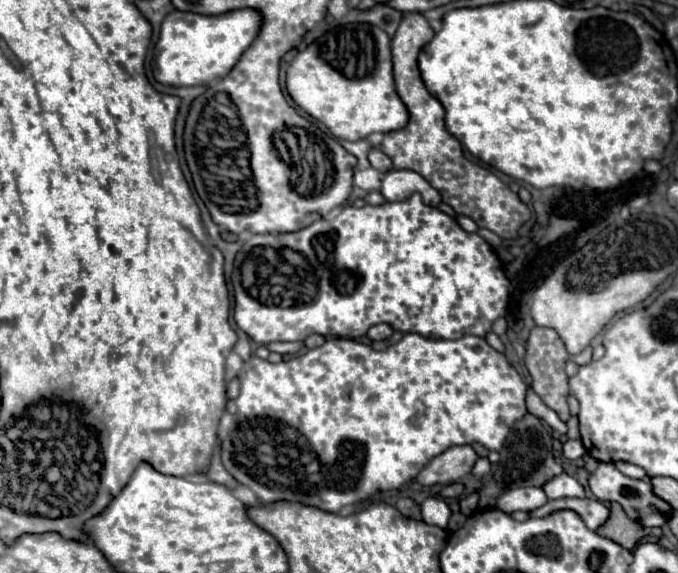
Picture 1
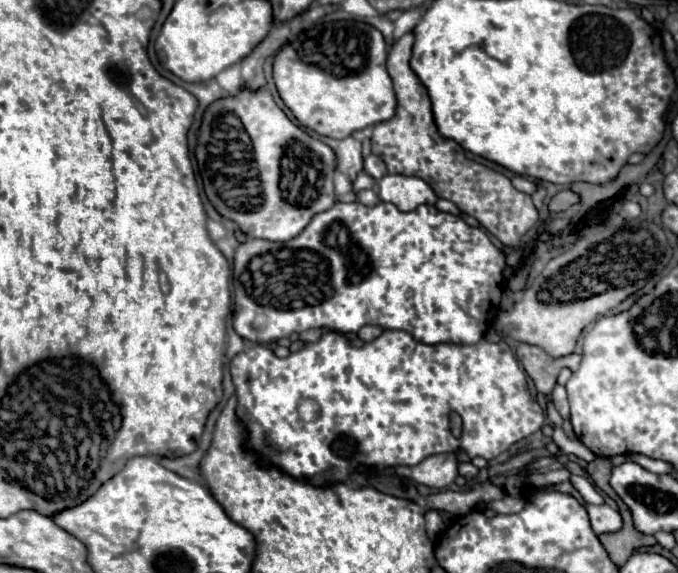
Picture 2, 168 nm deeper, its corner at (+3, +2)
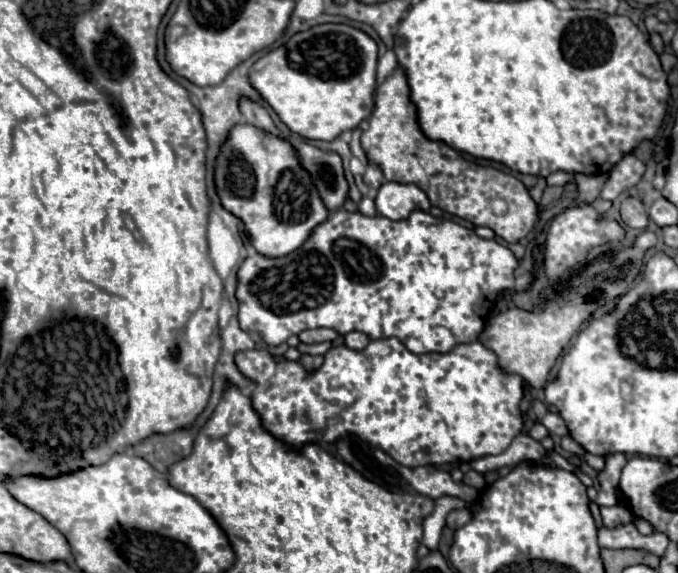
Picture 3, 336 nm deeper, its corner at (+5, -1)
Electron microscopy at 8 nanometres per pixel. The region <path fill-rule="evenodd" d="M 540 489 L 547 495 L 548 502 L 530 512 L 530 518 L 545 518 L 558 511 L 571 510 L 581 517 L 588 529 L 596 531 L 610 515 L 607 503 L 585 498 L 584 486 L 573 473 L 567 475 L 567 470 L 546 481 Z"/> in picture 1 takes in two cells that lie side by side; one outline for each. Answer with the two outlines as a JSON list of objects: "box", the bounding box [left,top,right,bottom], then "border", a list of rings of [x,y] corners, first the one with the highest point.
[{"box":[541,470,585,500],"border":[[[563,470],[550,481],[546,481],[541,488],[548,500],[563,500],[565,498],[585,498],[584,486],[575,478],[574,474],[567,475],[567,470]]]},{"box":[530,498,610,531],"border":[[[565,498],[563,500],[548,500],[543,507],[530,512],[530,518],[545,518],[563,510],[575,511],[591,531],[596,531],[610,515],[607,503],[590,498]]]}]

